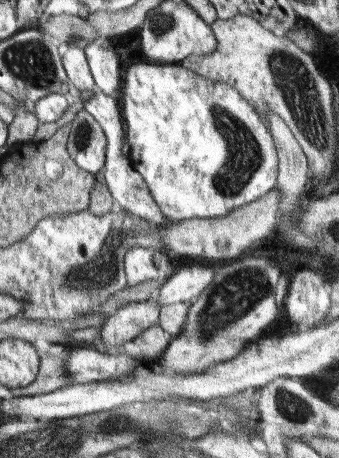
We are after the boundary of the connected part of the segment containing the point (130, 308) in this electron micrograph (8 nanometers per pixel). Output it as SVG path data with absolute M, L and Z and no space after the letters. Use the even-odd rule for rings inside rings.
M154 297L143 302L131 302L118 308L102 323L101 342L108 352L120 344L132 343L145 329L159 323L161 305Z

